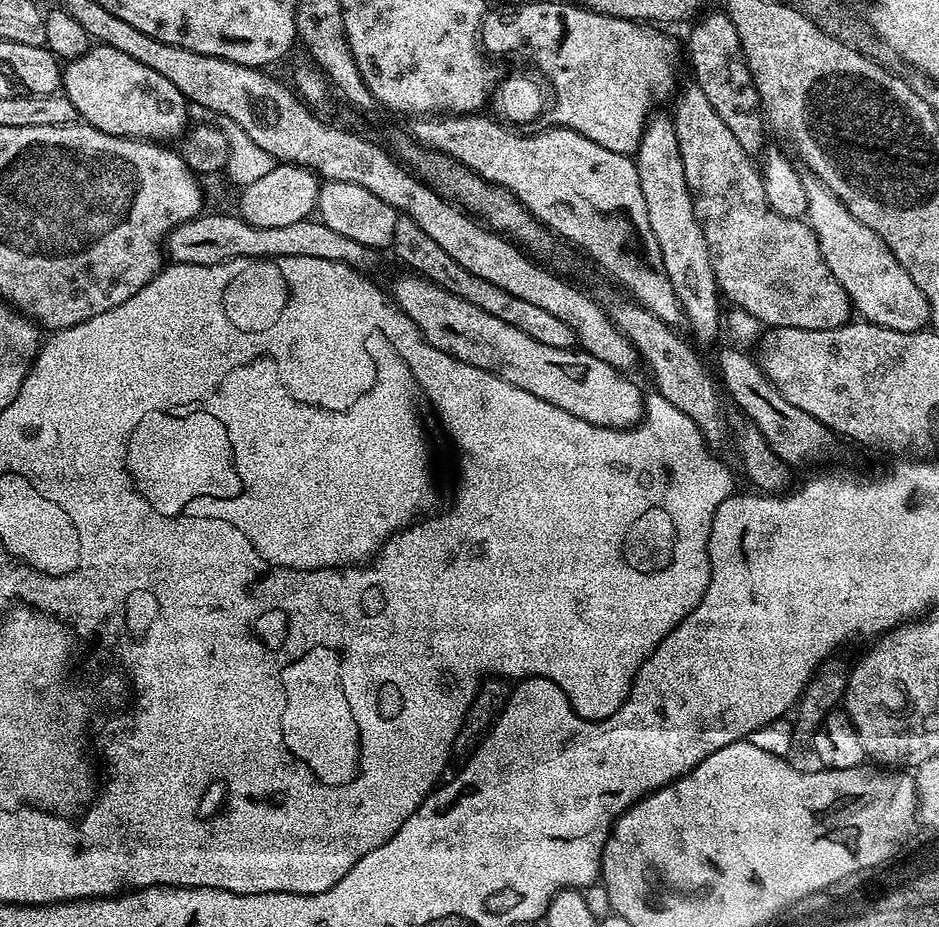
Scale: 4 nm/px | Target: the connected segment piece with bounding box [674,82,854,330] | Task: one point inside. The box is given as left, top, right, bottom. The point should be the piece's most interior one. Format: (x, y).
(770, 265)

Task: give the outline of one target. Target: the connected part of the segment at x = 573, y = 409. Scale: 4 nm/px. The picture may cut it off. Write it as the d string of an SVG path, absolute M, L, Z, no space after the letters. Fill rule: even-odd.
M419 274L407 275L400 276L393 282L390 295L396 305L412 319L412 324L418 326L422 339L430 348L441 349L446 356L478 366L478 370L486 370L510 382L510 386L518 386L518 390L526 390L526 394L534 394L542 398L542 402L550 402L550 406L558 406L558 410L566 410L566 414L582 418L582 422L590 422L603 428L631 428L640 423L644 414L645 397L640 396L640 388L631 380L631 375L619 372L614 366L606 366L602 358L594 358L594 354L575 347L546 346L546 342L530 338L530 334L510 326L510 322L502 322L502 318L474 306L474 302L447 292L435 280Z

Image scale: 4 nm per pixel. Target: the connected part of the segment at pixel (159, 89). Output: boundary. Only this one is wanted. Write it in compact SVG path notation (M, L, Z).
M97 43L86 54L63 65L62 92L74 102L74 110L83 123L106 134L172 142L168 140L183 137L190 124L190 103L169 78L106 44Z

